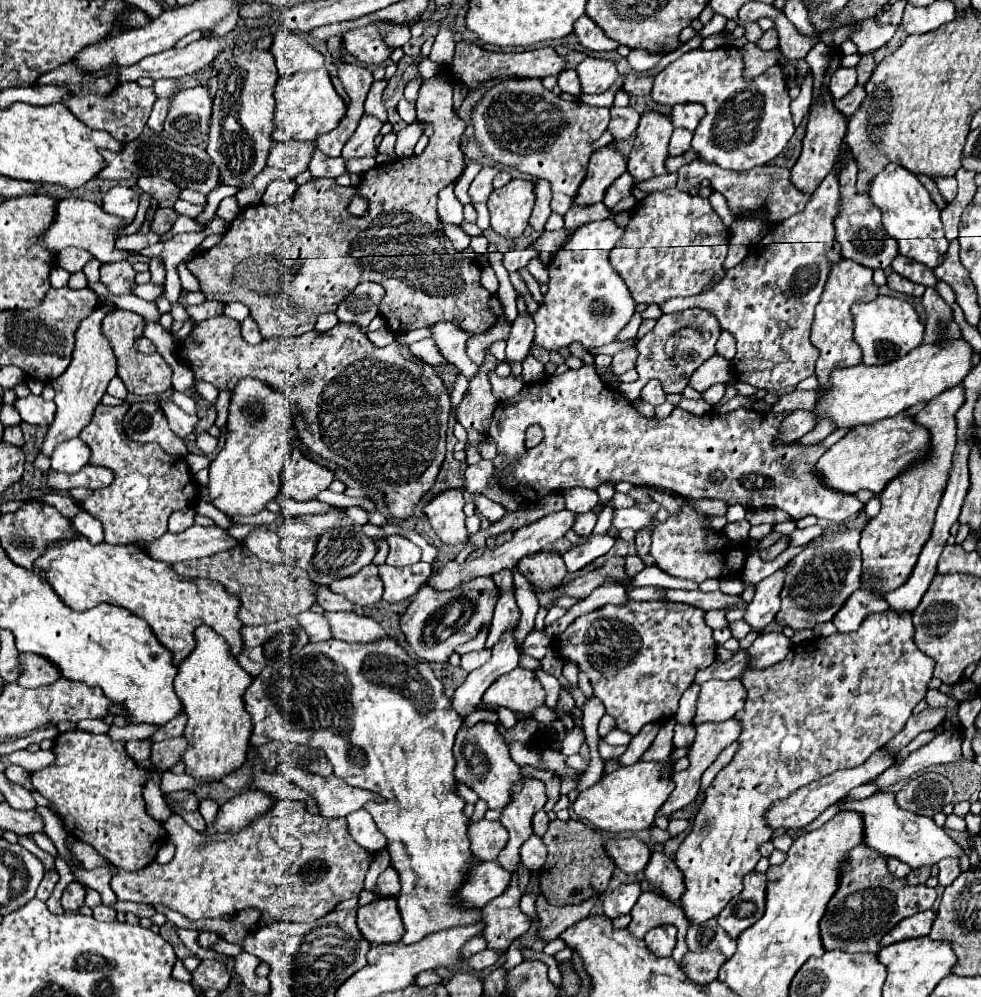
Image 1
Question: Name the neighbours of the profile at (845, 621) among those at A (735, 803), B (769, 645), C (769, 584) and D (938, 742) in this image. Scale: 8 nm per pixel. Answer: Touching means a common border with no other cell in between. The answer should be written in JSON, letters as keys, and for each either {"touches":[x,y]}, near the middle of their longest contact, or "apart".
{"A":{"touches":[863,621]},"B":"apart","C":"apart","D":"apart"}

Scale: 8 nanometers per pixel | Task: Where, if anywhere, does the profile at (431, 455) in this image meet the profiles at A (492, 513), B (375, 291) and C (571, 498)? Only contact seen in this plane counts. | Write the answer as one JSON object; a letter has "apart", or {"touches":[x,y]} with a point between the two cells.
{"A":"apart","B":{"touches":[353,323]},"C":"apart"}

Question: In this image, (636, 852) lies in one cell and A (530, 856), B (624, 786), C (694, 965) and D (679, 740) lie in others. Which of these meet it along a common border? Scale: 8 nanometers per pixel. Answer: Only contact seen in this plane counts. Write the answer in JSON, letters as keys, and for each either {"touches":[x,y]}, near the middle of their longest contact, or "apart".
{"A":"apart","B":{"touches":[622,836]},"C":"apart","D":"apart"}

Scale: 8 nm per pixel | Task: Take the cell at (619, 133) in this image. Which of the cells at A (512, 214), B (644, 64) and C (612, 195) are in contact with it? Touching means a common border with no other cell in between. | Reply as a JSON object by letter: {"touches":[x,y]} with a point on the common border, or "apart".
{"A":"apart","B":"apart","C":"apart"}

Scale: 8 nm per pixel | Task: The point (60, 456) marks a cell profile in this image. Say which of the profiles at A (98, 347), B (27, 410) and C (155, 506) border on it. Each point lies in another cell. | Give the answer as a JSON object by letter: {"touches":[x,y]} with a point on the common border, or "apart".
{"A":{"touches":[60,442]},"B":"apart","C":{"touches":[87,446]}}

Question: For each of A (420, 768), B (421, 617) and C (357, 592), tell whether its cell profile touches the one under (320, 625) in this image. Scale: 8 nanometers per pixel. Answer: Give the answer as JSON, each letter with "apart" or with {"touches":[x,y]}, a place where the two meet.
{"A":{"touches":[320,640]},"B":"apart","C":"apart"}

